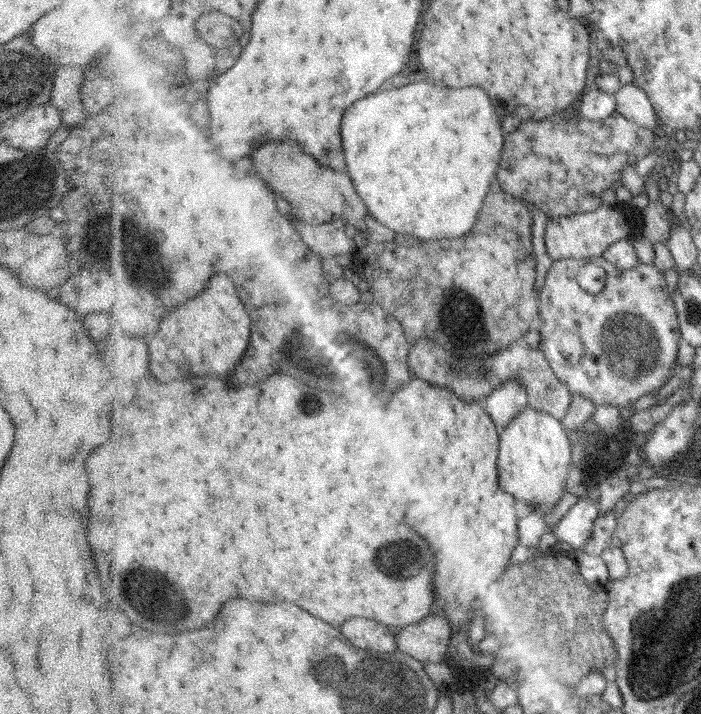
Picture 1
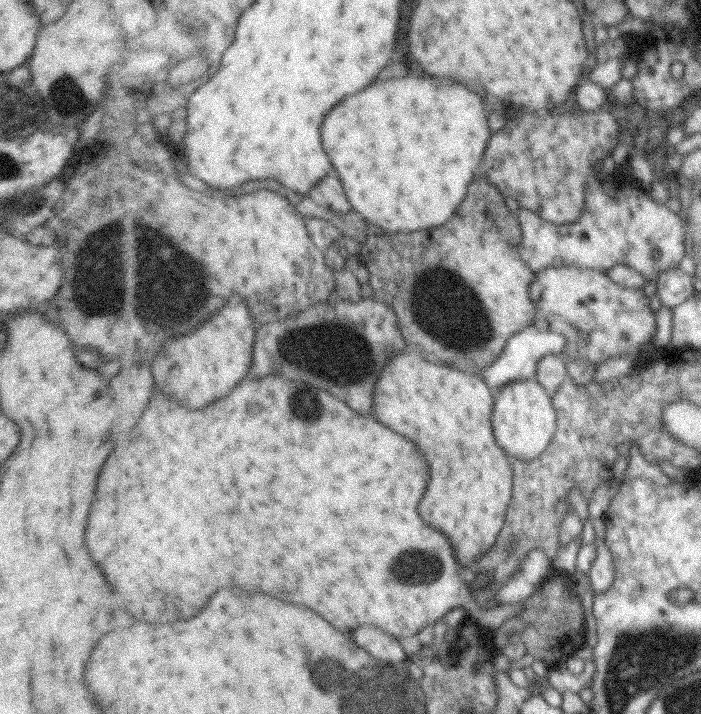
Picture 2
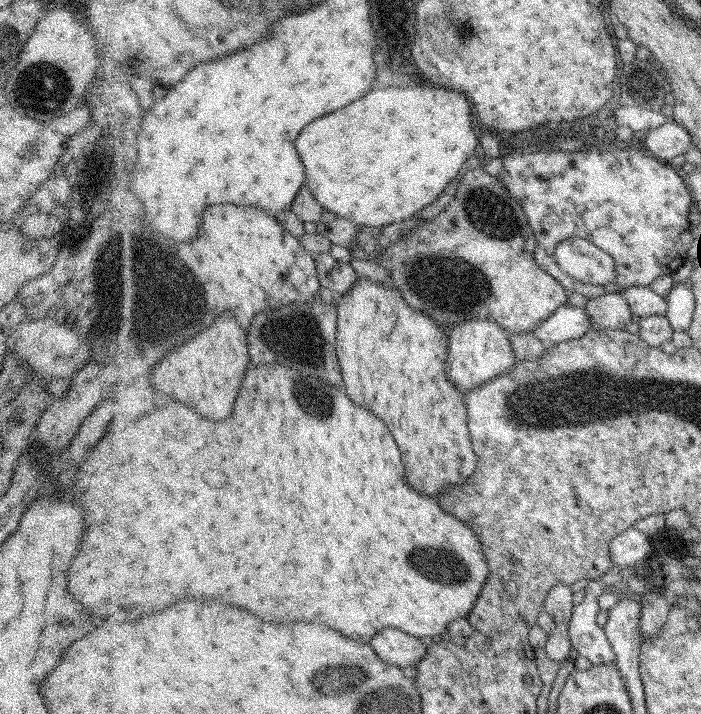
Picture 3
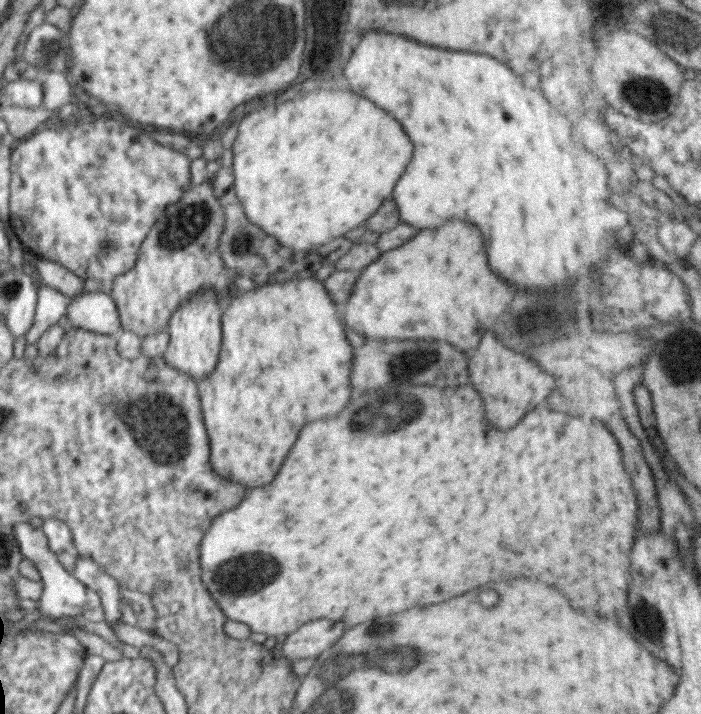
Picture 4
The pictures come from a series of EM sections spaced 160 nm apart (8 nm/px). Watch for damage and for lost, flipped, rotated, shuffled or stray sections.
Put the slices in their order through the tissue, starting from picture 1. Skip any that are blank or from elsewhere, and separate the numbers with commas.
1, 2, 3, 4

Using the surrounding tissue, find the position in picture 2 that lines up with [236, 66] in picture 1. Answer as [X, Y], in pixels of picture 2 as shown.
[227, 69]

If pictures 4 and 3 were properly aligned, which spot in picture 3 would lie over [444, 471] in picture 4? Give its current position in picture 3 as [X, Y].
[277, 467]

